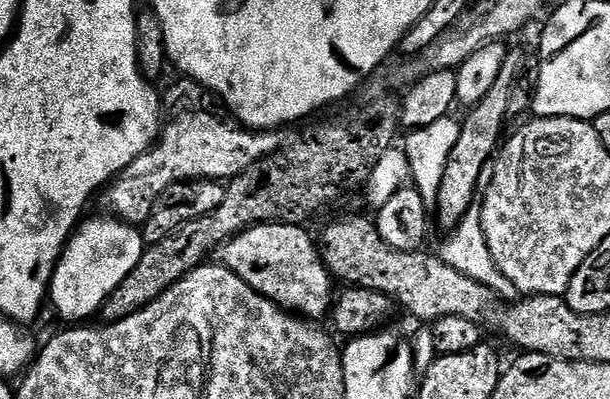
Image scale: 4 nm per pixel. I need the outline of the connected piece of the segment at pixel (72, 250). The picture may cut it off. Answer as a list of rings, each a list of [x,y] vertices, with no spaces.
[[[88,218],[72,234],[63,258],[55,267],[55,276],[49,292],[50,302],[55,302],[59,315],[71,321],[87,321],[90,315],[98,316],[104,303],[112,293],[137,269],[145,250],[143,235],[138,226],[132,225],[122,218],[111,219]]]

